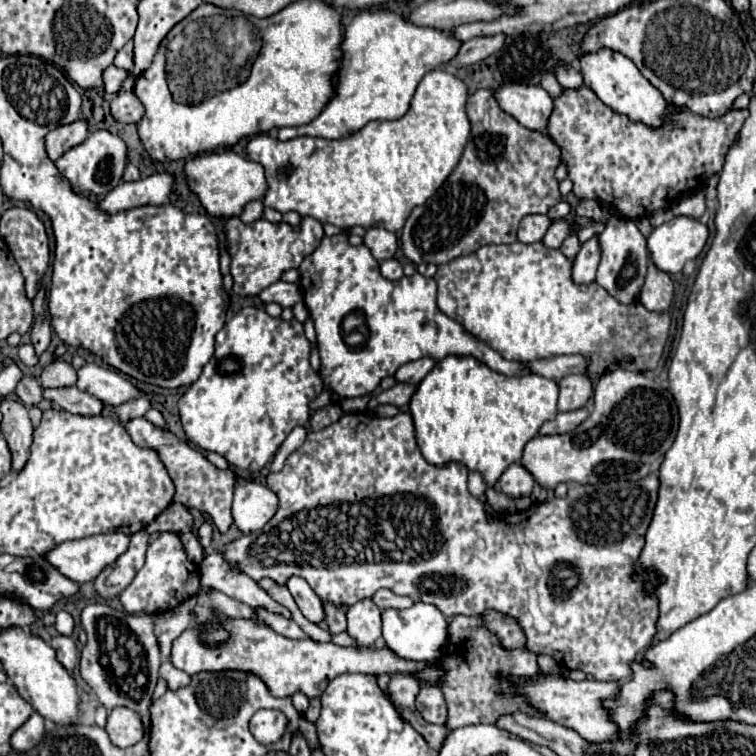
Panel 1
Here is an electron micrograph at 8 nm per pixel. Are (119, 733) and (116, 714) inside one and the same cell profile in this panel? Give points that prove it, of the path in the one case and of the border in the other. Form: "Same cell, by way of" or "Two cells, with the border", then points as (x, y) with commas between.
Same cell, by way of (116, 724)

